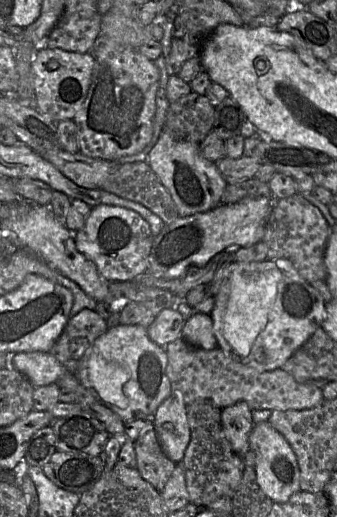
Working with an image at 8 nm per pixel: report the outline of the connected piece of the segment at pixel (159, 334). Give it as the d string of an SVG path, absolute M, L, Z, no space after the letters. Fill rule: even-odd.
M175 308L163 309L147 329L149 338L161 347L181 337L185 320Z

